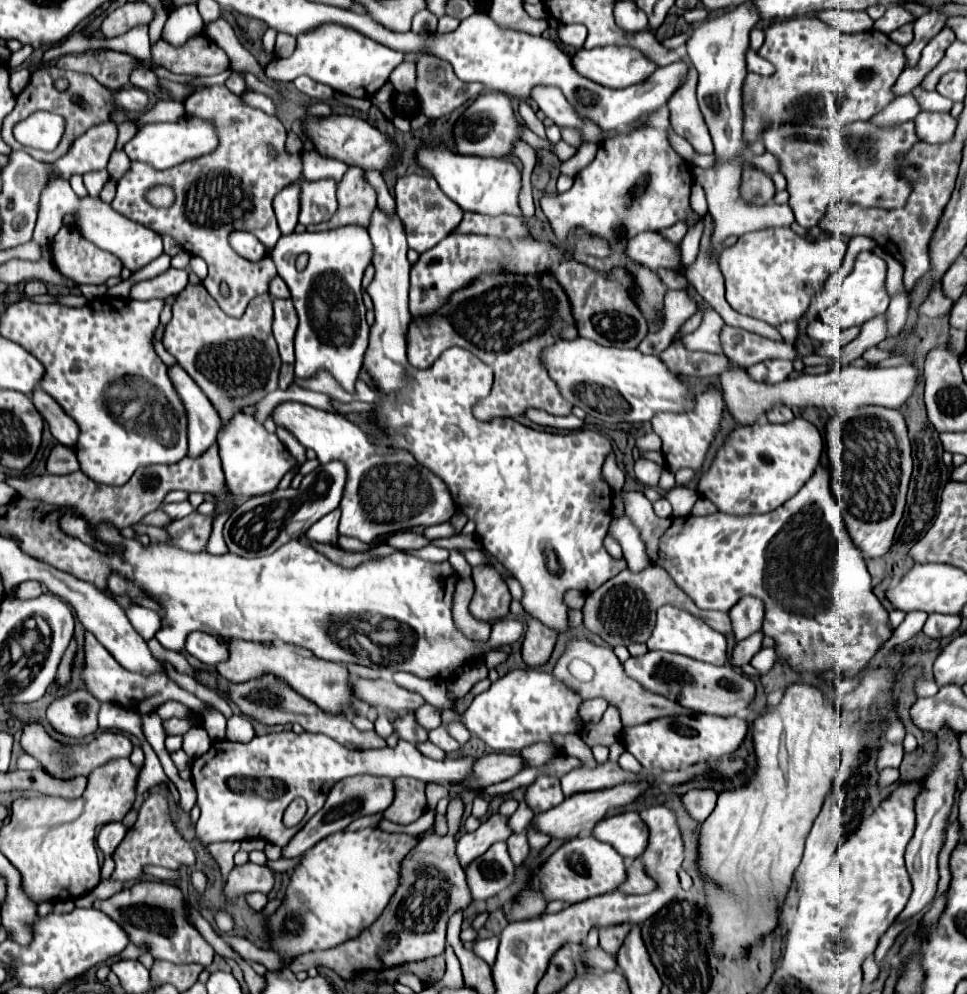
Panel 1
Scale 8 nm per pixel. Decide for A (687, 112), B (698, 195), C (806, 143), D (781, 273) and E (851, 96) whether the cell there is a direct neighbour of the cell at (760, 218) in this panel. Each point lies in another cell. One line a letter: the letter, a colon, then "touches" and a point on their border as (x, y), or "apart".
A: touches (699, 109)
B: touches (705, 196)
C: touches (791, 212)
D: touches (763, 228)
E: touches (743, 110)

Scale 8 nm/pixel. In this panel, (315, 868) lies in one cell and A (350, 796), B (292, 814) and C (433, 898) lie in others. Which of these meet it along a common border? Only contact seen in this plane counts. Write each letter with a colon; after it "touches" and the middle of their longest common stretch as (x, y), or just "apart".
A: touches (320, 841)
B: apart
C: touches (369, 924)

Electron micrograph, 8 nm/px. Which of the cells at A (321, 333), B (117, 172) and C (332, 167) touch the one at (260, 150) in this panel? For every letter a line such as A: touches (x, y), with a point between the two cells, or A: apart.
A: touches (274, 264)
B: touches (125, 172)
C: touches (302, 165)

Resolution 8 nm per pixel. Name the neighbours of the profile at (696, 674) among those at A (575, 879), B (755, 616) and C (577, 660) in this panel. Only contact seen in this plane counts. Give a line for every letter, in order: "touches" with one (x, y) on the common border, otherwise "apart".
A: apart
B: apart
C: touches (654, 691)

